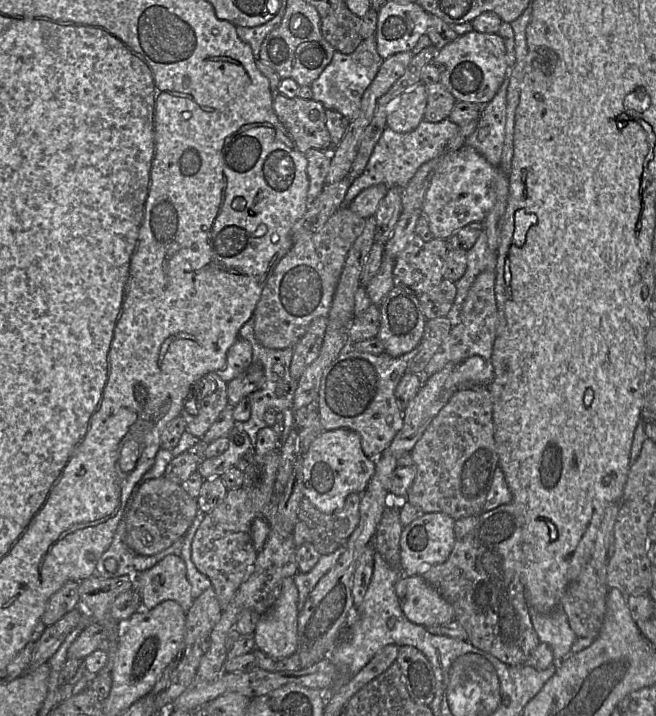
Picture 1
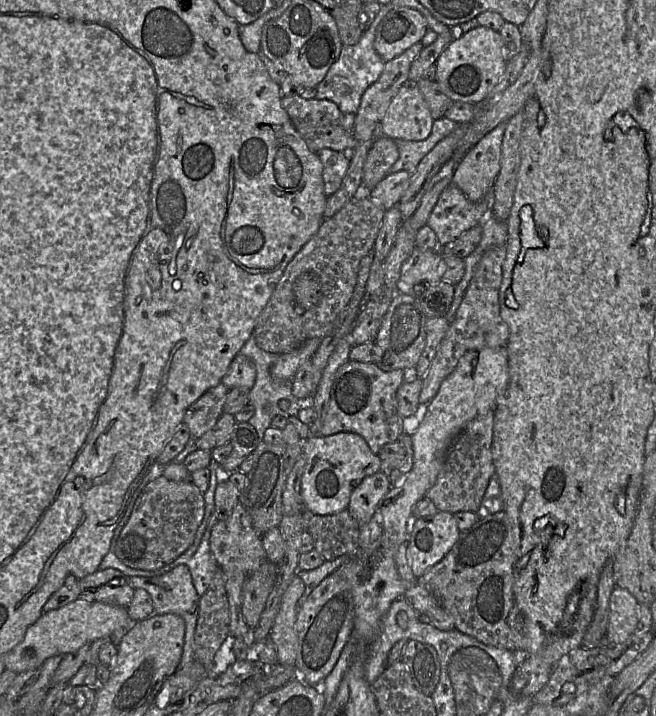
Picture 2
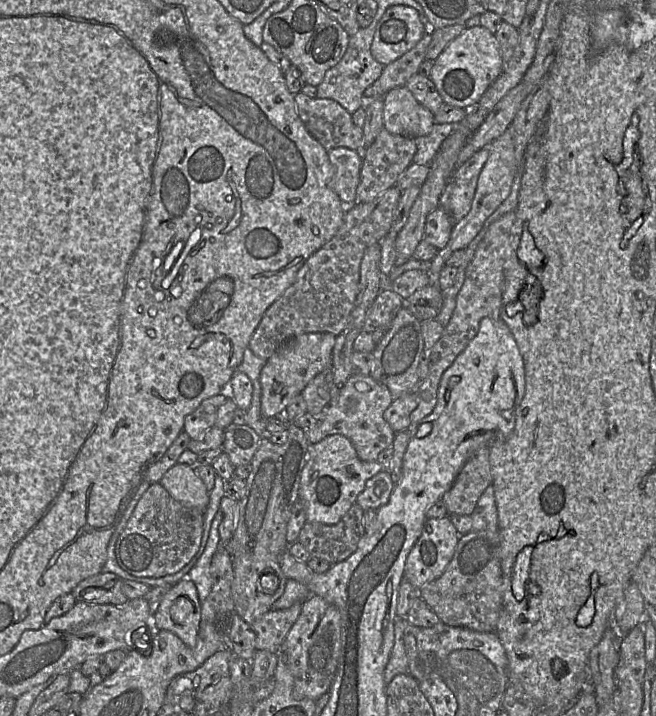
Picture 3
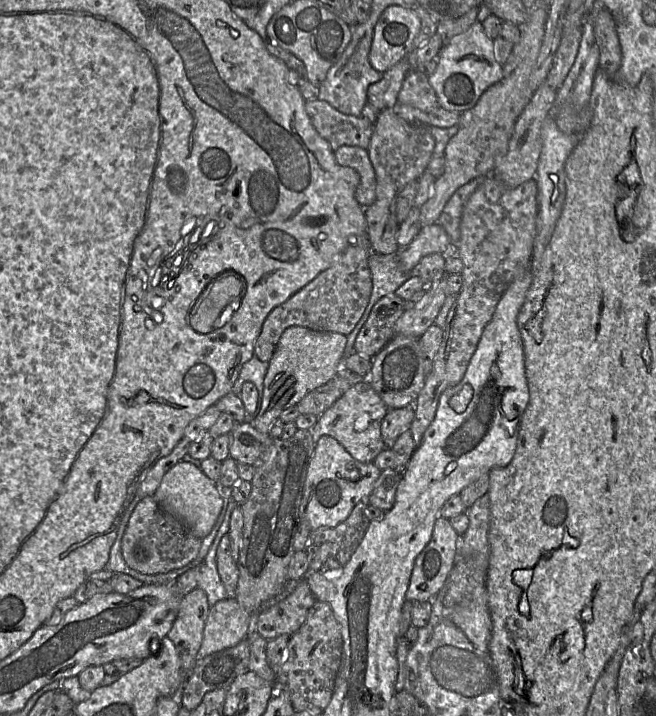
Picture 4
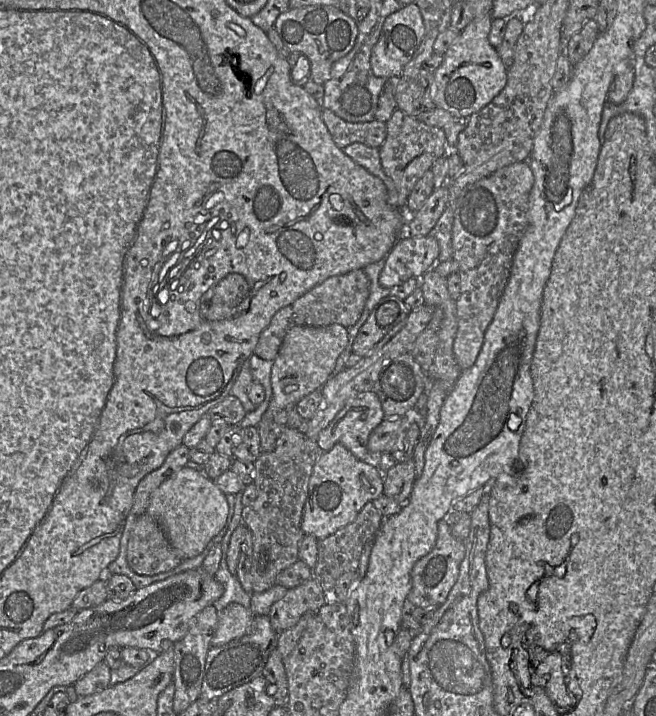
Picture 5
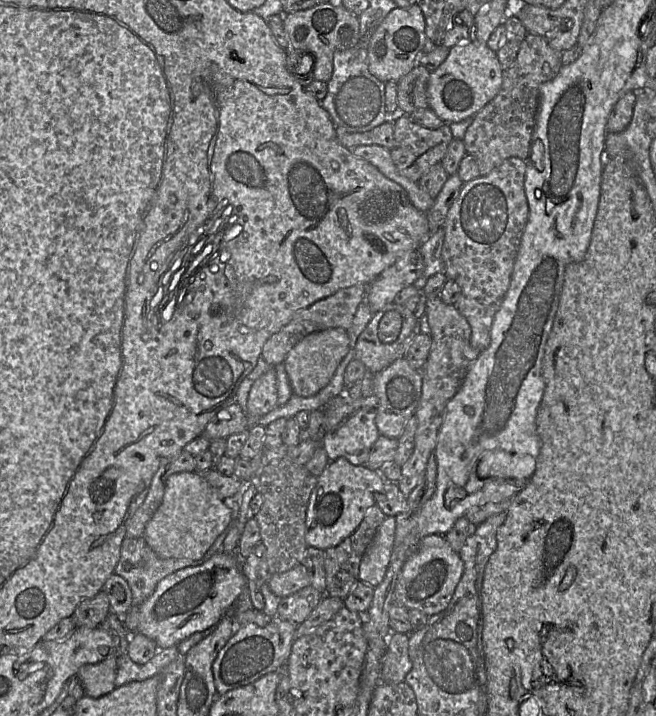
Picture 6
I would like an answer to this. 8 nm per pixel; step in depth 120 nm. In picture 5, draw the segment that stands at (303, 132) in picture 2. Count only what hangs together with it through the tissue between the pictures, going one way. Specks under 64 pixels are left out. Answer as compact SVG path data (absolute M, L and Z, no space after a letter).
M327 108L322 109L322 119L333 141L341 149L356 142L379 148L387 136L386 123L376 119L370 122L349 122Z

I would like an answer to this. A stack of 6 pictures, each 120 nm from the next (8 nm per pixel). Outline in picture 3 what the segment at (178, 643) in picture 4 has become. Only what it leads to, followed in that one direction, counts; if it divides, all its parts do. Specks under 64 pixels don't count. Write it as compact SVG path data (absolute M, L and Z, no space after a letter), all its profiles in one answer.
M183 578L174 584L154 616L158 629L172 632L194 649L201 623L201 602L194 582Z

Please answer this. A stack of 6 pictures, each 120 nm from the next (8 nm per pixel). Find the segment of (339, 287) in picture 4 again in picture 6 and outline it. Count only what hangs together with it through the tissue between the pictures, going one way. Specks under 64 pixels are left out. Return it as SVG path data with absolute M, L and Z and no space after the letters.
M357 284L342 288L336 293L316 301L309 307L297 311L291 321L264 343L261 356L272 367L283 363L290 350L305 336L329 328L349 329L359 304L365 297L366 285Z

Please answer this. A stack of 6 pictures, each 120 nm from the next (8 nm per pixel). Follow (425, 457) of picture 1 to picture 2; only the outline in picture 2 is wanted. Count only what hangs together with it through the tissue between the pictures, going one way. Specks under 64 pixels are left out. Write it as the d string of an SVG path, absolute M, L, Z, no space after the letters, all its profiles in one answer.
M494 411L476 417L452 440L435 484L426 497L433 501L439 511L452 514L477 512L489 481L495 474L492 457Z

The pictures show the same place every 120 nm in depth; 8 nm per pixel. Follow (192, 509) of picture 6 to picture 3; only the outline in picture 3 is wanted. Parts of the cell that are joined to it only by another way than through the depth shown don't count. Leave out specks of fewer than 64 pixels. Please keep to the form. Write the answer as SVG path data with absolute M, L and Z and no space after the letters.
M176 463L166 471L160 483L175 500L184 506L206 510L210 492L198 476L195 466Z

